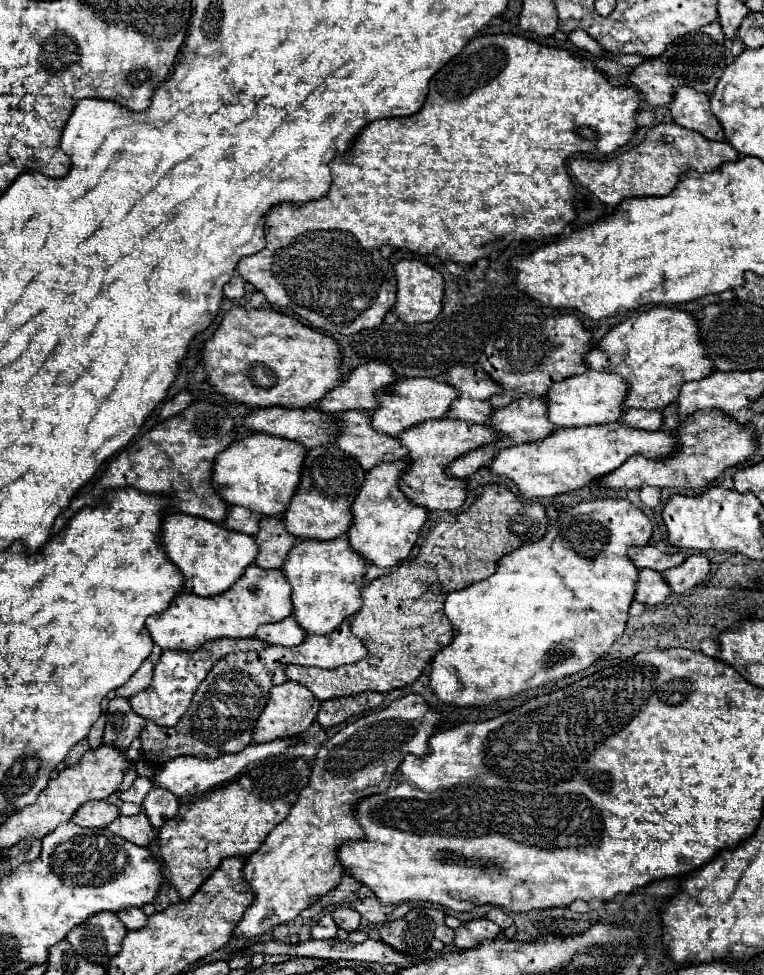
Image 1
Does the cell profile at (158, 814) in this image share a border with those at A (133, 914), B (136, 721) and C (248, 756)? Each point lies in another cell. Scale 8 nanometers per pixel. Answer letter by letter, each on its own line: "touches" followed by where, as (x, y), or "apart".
A: apart
B: apart
C: touches (167, 790)

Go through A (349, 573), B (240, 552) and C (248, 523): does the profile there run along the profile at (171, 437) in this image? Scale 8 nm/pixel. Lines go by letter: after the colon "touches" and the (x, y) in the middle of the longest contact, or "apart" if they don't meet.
A: apart
B: touches (195, 516)
C: touches (225, 514)

